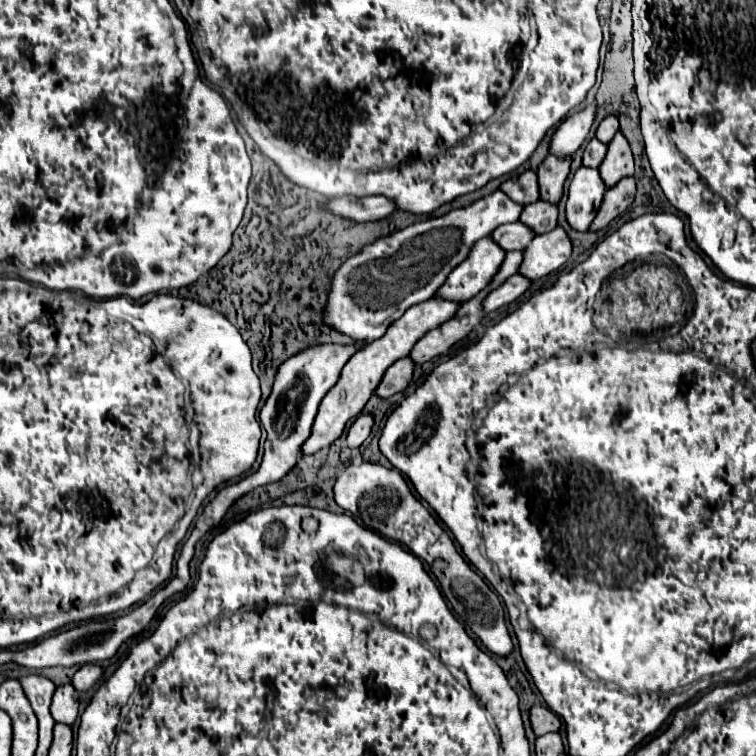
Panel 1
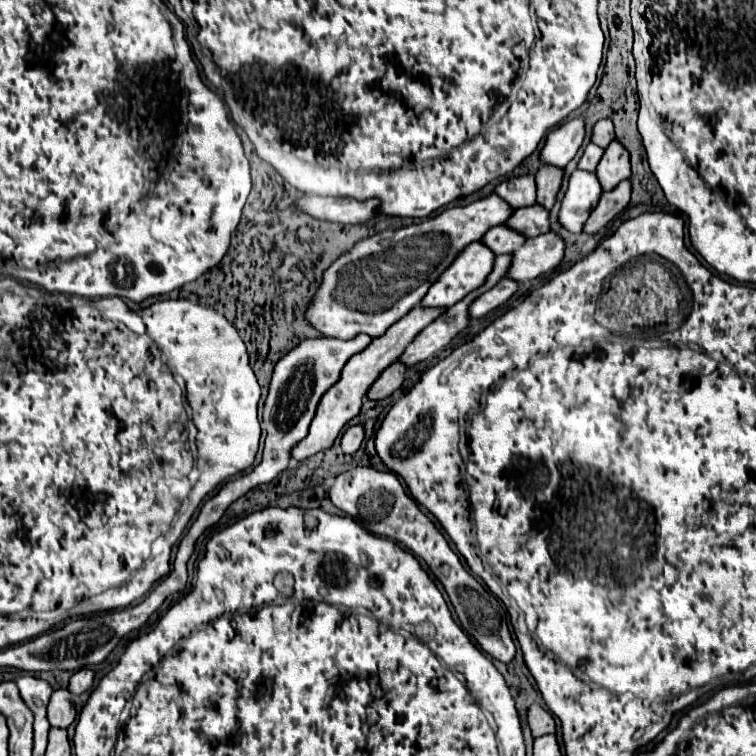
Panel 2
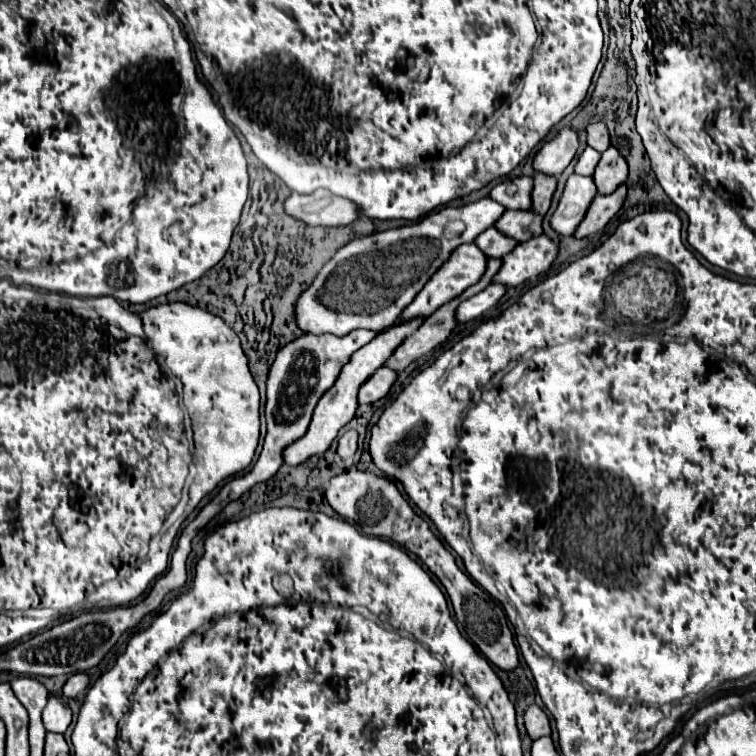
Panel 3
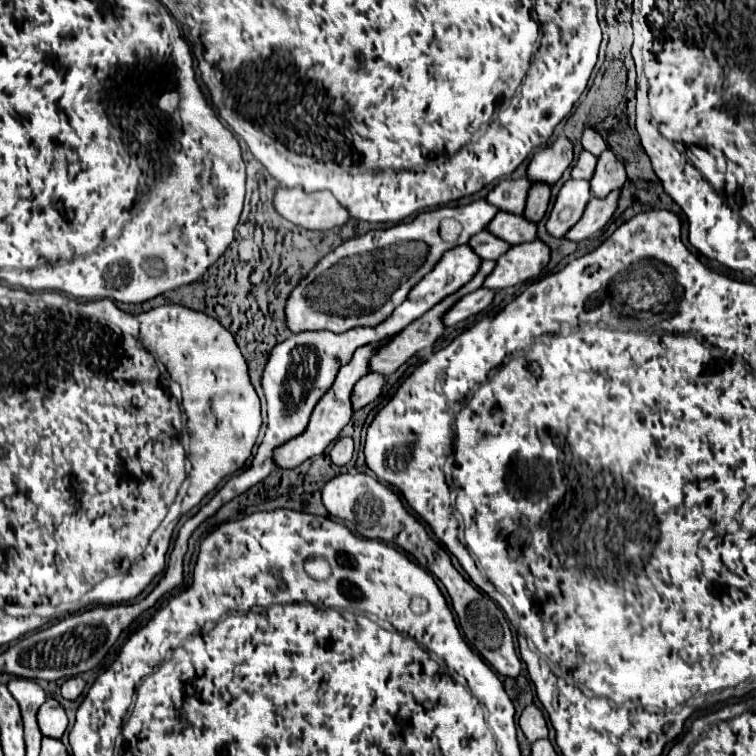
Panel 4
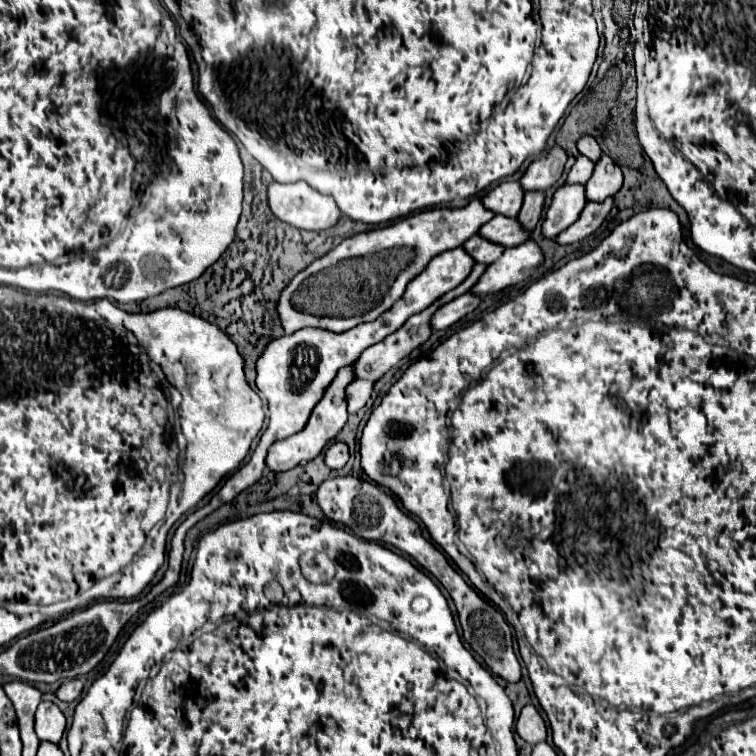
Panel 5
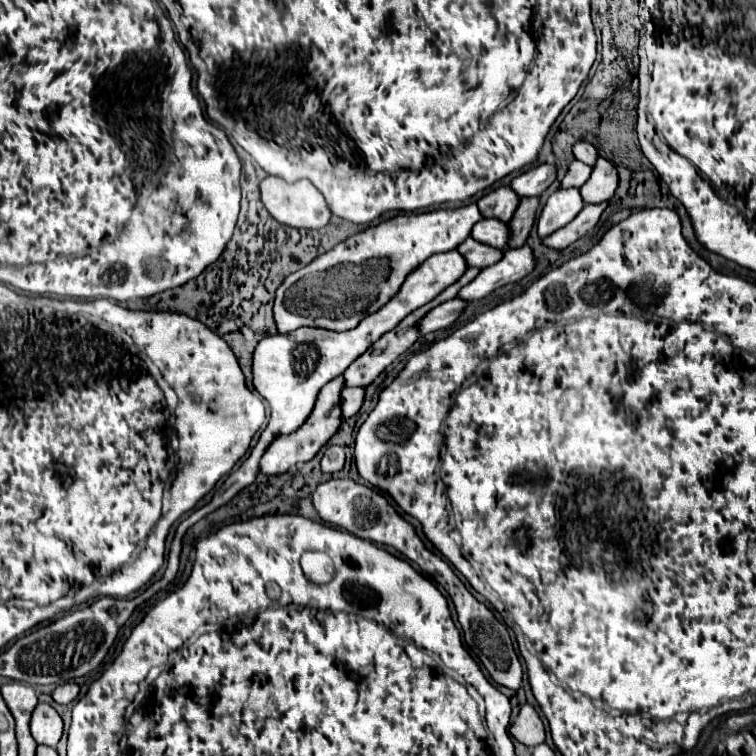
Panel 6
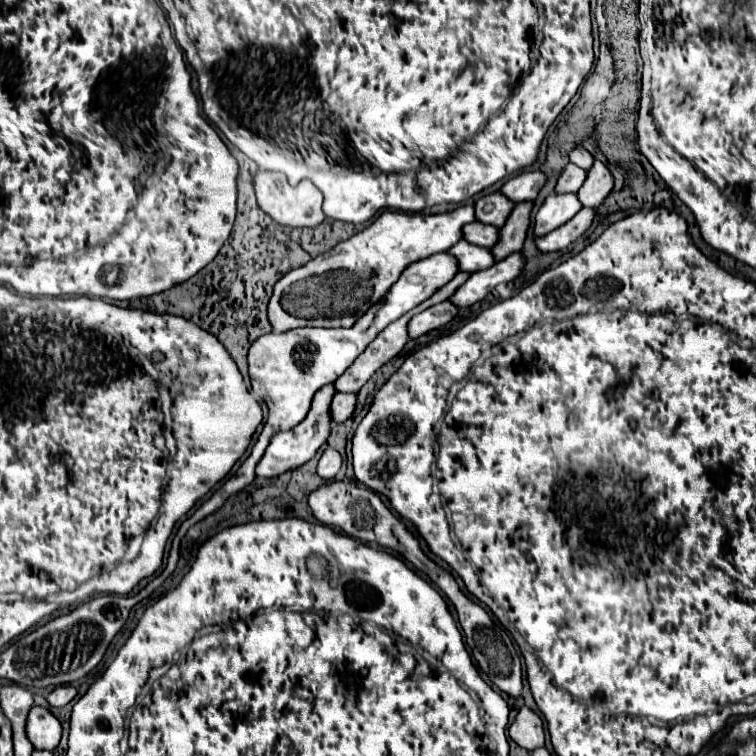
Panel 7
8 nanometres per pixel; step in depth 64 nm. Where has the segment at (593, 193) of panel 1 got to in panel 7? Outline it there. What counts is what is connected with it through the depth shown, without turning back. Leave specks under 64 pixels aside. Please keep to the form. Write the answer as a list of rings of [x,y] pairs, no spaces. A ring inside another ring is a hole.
[[[574,192],[550,194],[536,214],[534,234],[536,236],[546,236],[548,232],[566,224],[574,214],[578,214],[580,208],[582,208],[582,204],[580,204],[580,200]]]

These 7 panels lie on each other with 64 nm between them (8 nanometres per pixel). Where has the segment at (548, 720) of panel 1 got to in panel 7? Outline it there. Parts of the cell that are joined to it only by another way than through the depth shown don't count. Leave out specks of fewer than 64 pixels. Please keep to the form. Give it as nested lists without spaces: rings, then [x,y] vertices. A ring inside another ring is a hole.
[[[528,706],[520,708],[518,716],[514,718],[512,726],[508,728],[508,734],[522,748],[534,750],[538,746],[544,746],[544,726],[542,726],[542,720]]]

